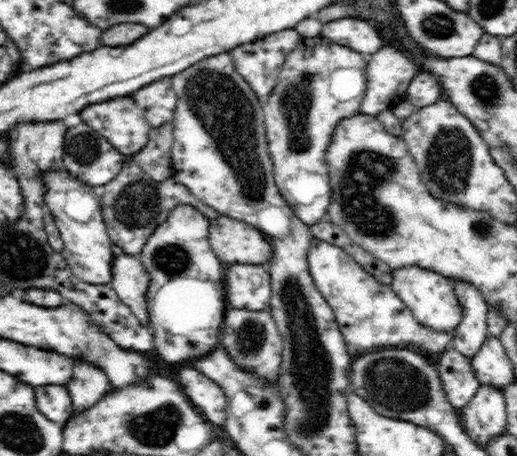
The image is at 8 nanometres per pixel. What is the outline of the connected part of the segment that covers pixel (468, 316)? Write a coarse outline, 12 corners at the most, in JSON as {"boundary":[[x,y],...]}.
{"boundary":[[455,284],[463,321],[451,346],[474,358],[485,345],[489,305],[476,287]]}

